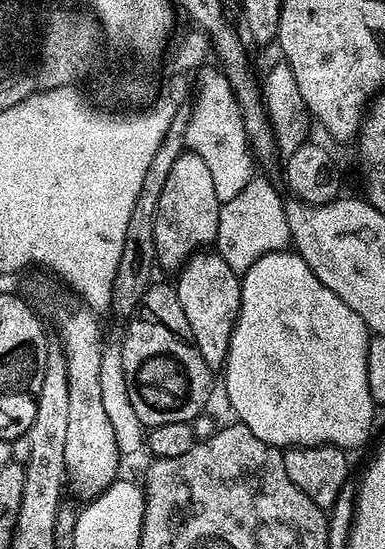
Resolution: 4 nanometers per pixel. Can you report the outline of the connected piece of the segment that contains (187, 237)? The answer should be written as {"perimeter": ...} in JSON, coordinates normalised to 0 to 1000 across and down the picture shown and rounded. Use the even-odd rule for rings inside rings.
{"perimeter":[[[470,277],[447,297],[408,372],[400,401],[405,479],[460,492],[504,459],[551,446],[569,415],[574,379],[577,370],[558,357],[556,332],[535,297],[512,279]]]}

